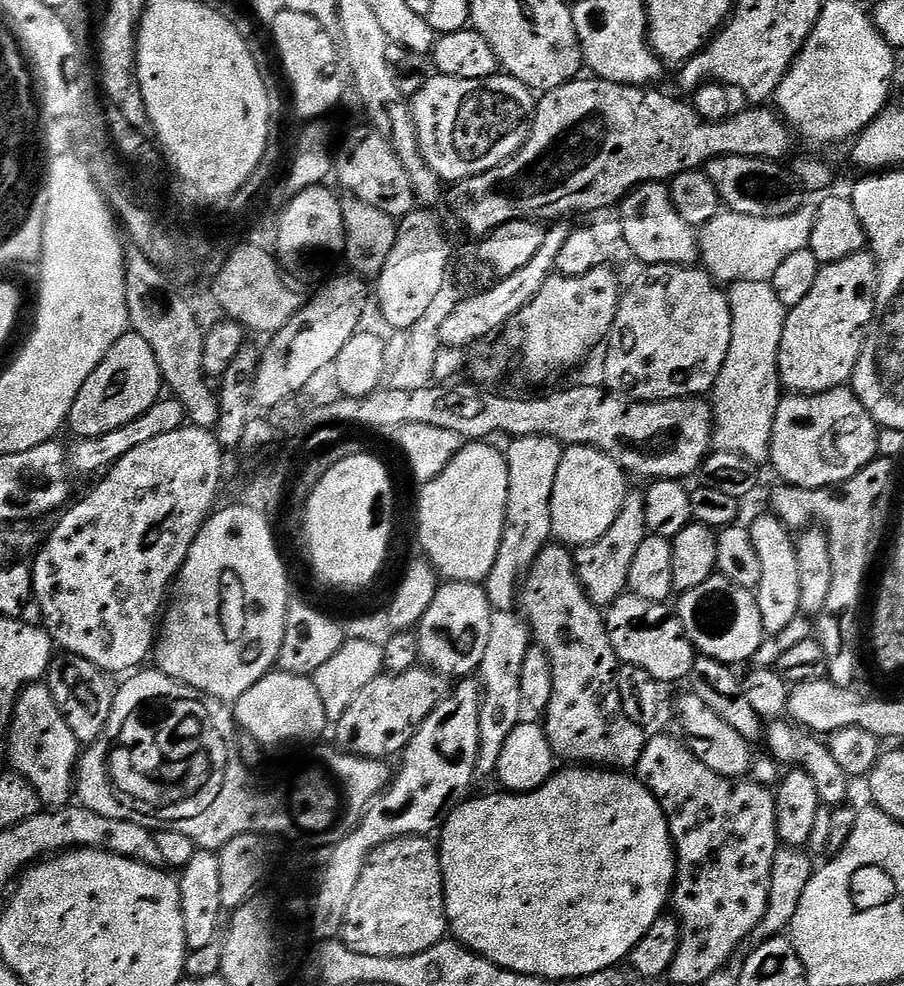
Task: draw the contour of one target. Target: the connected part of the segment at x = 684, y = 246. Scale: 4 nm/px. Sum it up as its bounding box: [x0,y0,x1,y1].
[618,183,701,266]

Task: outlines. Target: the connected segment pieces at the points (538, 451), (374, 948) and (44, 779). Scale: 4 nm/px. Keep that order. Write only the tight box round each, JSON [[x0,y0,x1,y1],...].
[[486,436,565,612],[342,836,448,958],[6,683,82,809]]

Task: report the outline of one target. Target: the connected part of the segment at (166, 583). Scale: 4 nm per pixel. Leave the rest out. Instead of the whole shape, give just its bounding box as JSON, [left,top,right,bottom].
[30,426,224,674]

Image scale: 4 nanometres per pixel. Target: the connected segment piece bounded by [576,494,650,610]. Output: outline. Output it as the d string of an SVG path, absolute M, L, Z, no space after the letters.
M640 494L629 495L628 501L622 506L614 526L602 534L592 544L581 547L578 552L576 575L580 578L580 584L591 604L604 610L625 595L630 578L630 566L634 563L634 554L638 554L638 546L650 535L646 522L646 510L644 509L644 497Z

